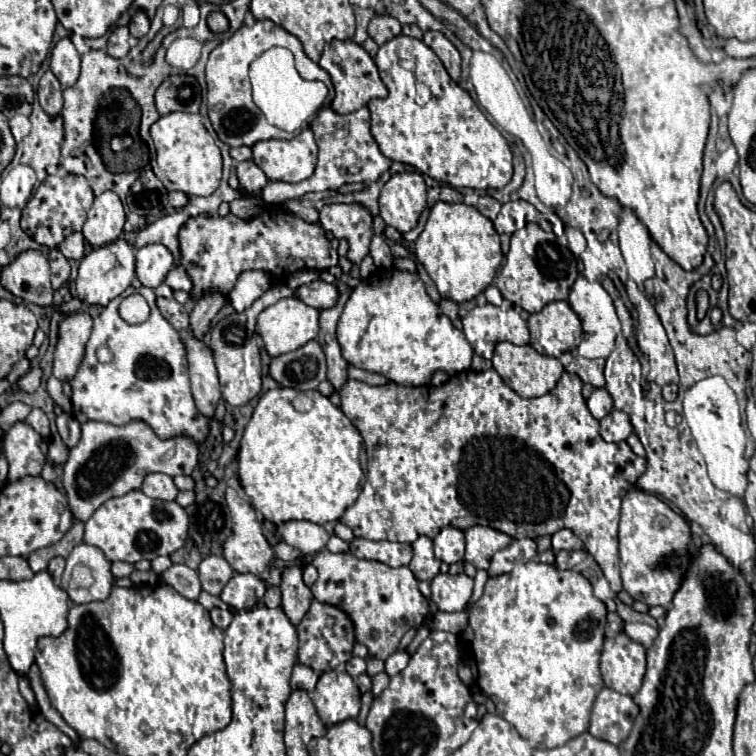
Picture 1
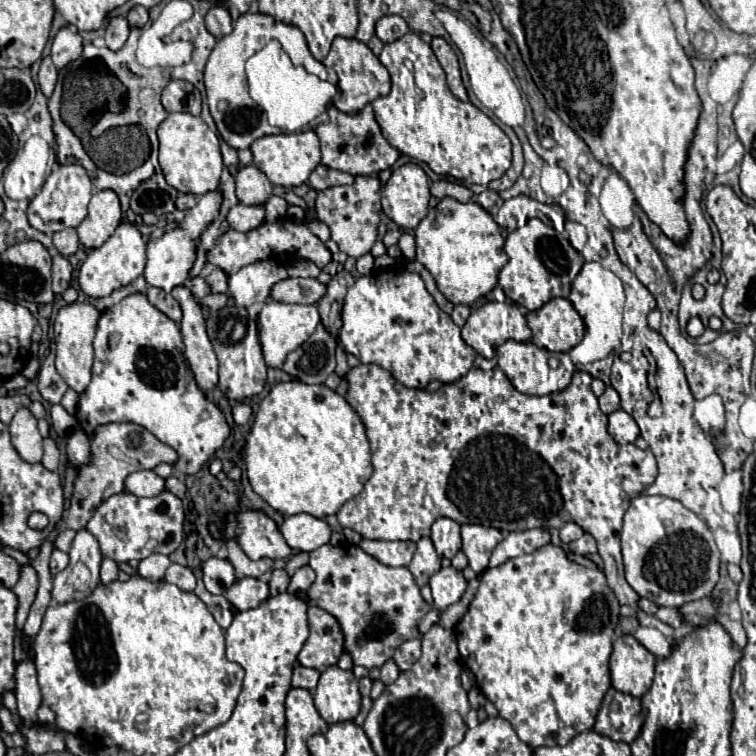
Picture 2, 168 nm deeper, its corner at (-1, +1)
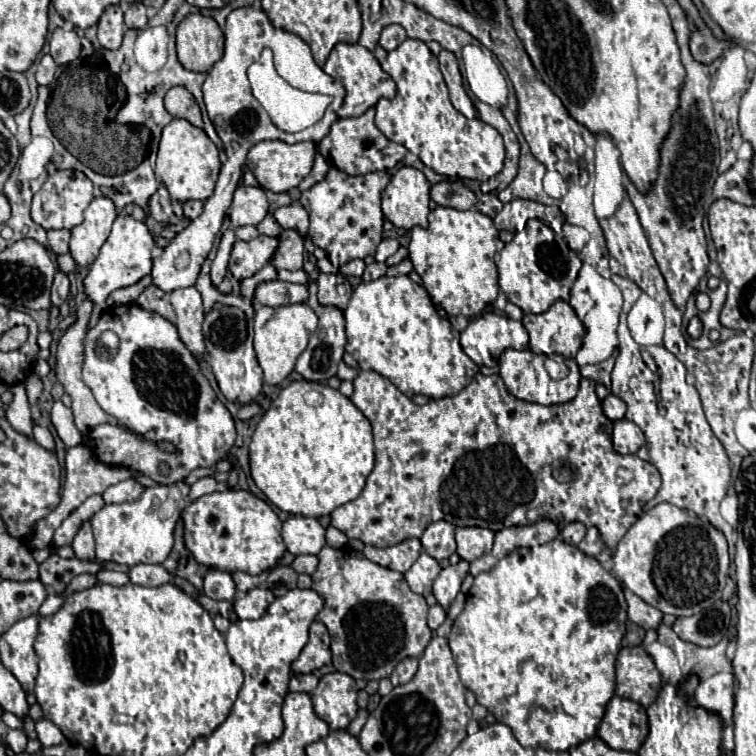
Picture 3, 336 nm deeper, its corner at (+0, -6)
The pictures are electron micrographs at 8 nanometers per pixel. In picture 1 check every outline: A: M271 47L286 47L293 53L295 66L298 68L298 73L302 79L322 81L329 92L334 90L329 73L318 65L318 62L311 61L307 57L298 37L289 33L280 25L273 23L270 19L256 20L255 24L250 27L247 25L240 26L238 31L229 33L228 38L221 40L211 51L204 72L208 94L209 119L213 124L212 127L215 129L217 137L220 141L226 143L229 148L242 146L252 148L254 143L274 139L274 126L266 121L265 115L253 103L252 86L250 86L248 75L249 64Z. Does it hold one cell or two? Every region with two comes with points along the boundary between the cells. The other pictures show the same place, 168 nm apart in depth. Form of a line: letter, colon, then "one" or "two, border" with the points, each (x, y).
A: one

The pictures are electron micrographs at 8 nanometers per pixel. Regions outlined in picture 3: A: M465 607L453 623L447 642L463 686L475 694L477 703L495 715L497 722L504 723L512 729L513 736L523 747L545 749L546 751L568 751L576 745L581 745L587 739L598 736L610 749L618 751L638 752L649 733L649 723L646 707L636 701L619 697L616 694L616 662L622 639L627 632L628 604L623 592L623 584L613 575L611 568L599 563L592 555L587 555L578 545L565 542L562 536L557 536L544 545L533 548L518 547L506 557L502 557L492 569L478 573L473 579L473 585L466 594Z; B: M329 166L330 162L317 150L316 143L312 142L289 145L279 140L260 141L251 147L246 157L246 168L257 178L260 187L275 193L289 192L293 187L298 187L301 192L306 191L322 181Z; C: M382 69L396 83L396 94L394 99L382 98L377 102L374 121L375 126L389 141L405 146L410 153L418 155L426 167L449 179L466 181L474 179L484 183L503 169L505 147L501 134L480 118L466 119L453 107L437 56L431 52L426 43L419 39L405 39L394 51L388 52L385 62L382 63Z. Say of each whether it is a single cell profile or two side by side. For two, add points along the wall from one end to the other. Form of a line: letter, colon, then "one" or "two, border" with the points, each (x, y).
A: two, border (615, 693), (606, 705), (597, 726), (597, 735)
B: two, border (316, 149), (310, 170), (298, 183), (298, 186)
C: one

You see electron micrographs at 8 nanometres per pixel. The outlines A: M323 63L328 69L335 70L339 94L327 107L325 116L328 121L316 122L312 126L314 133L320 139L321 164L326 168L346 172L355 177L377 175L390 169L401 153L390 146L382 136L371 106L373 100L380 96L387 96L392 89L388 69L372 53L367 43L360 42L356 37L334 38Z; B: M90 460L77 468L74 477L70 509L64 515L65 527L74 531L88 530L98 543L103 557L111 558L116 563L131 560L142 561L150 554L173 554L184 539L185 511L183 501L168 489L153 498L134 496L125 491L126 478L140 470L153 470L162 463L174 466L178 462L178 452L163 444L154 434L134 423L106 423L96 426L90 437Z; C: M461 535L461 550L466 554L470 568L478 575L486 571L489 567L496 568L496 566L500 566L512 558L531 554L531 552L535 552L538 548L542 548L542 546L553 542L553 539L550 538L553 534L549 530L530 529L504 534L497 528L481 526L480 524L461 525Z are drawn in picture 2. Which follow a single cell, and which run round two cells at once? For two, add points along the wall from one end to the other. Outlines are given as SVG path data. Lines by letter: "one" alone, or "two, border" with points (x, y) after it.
A: two, border (331, 104), (346, 113), (352, 113), (366, 104), (370, 104)
B: two, border (125, 491), (110, 495), (93, 512), (85, 524), (85, 528)
C: two, border (504, 534), (492, 550), (488, 561), (489, 566)

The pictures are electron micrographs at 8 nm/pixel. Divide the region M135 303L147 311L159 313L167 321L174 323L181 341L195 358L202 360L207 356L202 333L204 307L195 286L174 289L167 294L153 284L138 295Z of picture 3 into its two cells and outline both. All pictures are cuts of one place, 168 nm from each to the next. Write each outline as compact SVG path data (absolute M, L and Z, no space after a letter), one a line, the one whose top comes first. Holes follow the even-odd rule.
M155 284L147 287L143 293L138 295L135 303L147 311L159 313L159 315L170 321L170 323L174 323L176 320L169 295Z
M191 286L174 289L168 295L176 315L174 324L177 326L181 341L195 358L202 360L207 354L202 333L204 307L199 291L195 286Z

